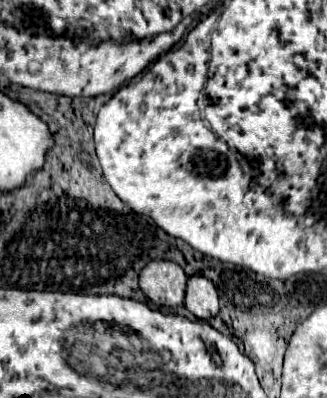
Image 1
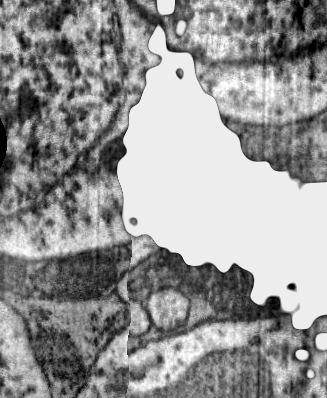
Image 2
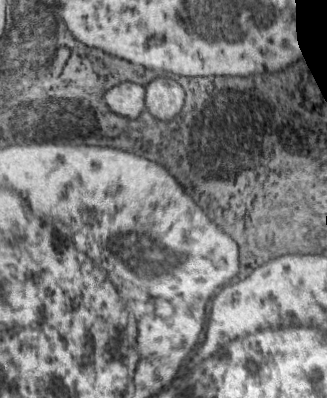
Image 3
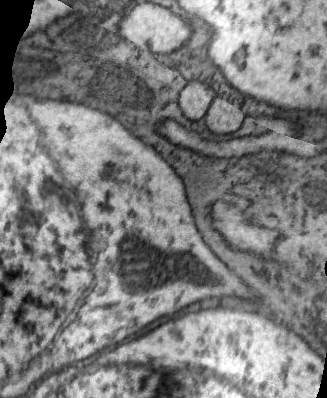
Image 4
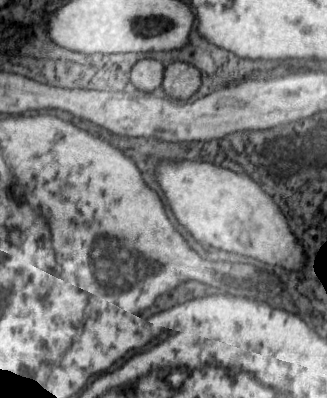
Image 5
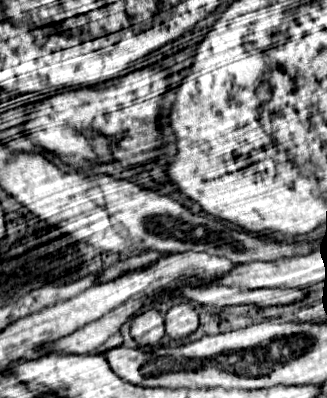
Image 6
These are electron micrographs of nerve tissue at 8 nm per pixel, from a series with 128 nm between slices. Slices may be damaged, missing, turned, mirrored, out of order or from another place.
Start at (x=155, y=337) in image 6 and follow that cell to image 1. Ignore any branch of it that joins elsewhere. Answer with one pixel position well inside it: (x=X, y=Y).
(x=164, y=284)

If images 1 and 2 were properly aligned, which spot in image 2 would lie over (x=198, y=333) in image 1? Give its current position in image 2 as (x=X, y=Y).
(x=143, y=346)

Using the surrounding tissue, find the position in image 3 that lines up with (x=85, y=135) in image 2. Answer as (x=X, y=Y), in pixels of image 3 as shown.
(x=90, y=265)

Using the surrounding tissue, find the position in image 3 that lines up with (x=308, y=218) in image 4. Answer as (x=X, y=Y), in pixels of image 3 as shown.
(x=280, y=158)

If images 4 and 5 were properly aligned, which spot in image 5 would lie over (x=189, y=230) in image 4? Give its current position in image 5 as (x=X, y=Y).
(x=169, y=220)

